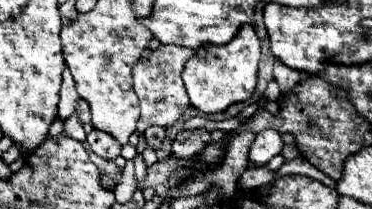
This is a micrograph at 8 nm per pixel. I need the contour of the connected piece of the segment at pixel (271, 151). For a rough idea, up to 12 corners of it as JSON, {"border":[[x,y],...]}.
{"border":[[275,130],[259,132],[249,148],[249,162],[267,164],[281,154],[283,140]]}

